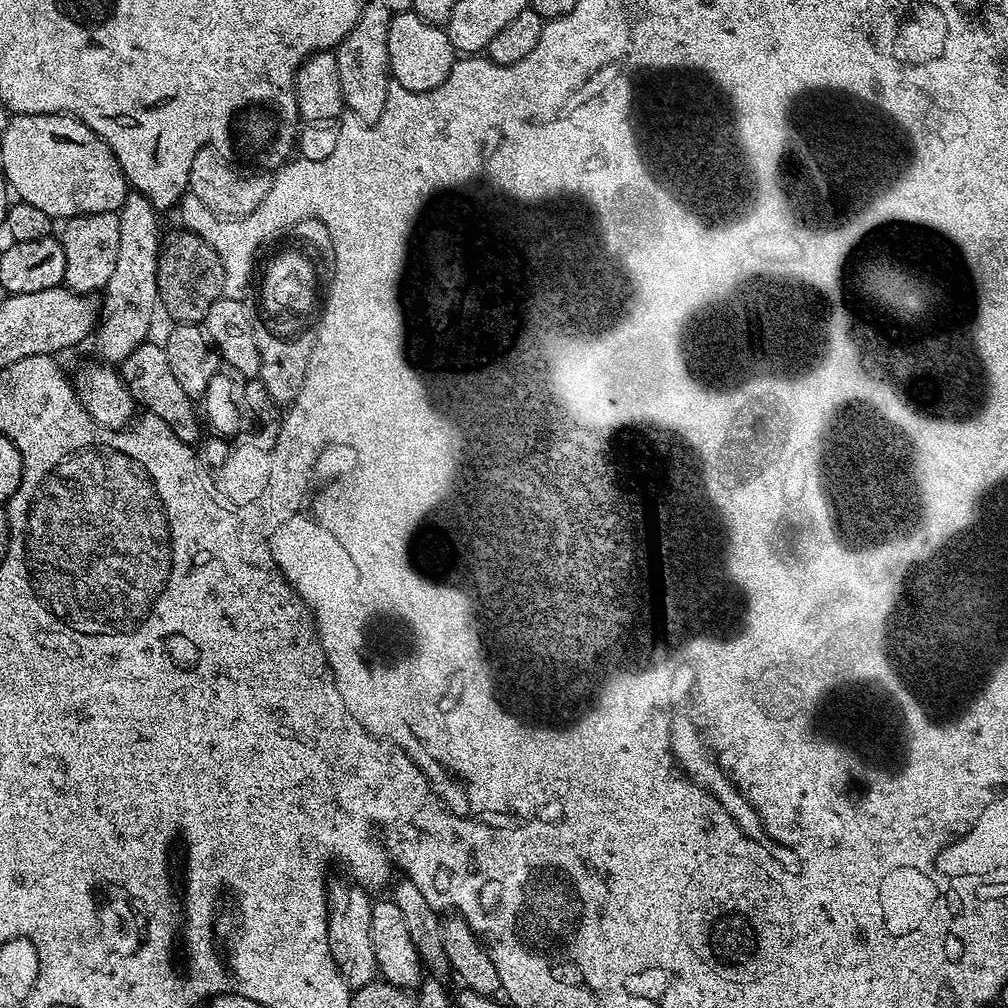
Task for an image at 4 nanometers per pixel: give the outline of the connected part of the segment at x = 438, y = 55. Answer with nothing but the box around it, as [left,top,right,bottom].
[388,12,458,92]

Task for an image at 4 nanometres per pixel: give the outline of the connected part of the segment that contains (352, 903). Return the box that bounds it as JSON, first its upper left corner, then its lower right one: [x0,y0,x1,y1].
[328,884,377,990]

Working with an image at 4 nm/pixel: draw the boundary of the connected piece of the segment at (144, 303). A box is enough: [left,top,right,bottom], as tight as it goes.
[94,191,162,362]

